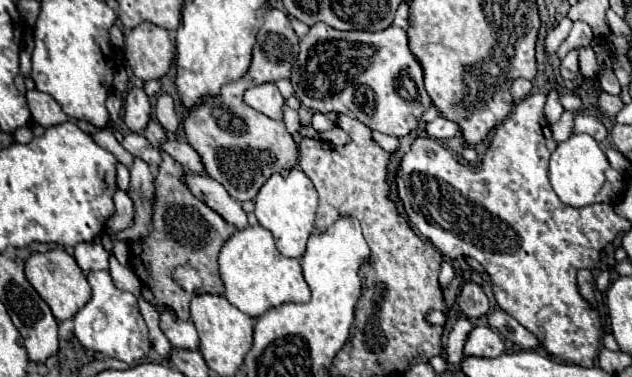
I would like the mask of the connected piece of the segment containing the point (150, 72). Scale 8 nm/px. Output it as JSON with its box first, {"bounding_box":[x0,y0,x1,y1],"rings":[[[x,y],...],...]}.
{"bounding_box":[125,22,175,80],"rings":[[[143,22],[125,36],[125,48],[133,74],[141,80],[159,80],[171,68],[175,44],[165,28]]]}

